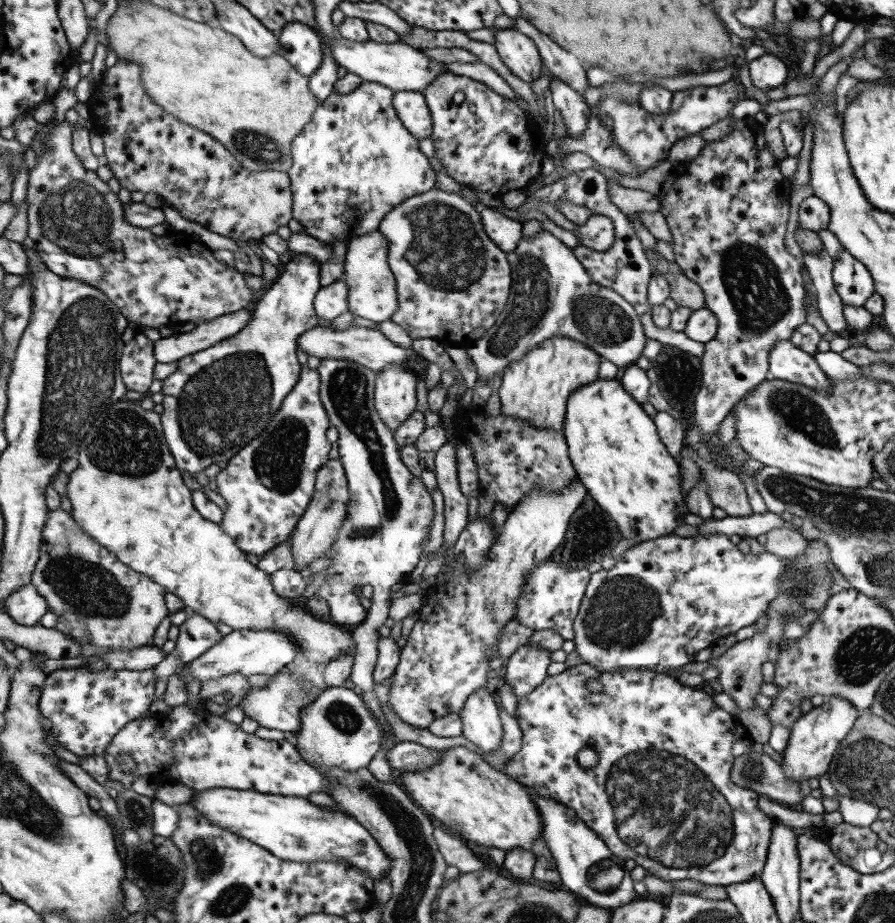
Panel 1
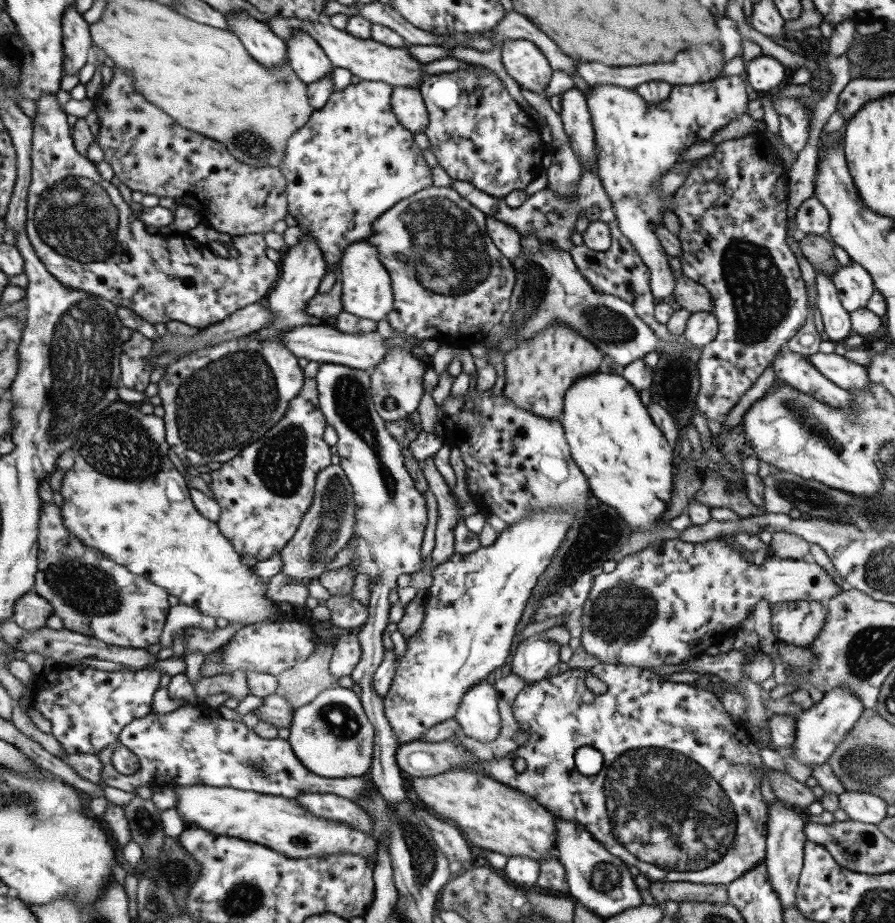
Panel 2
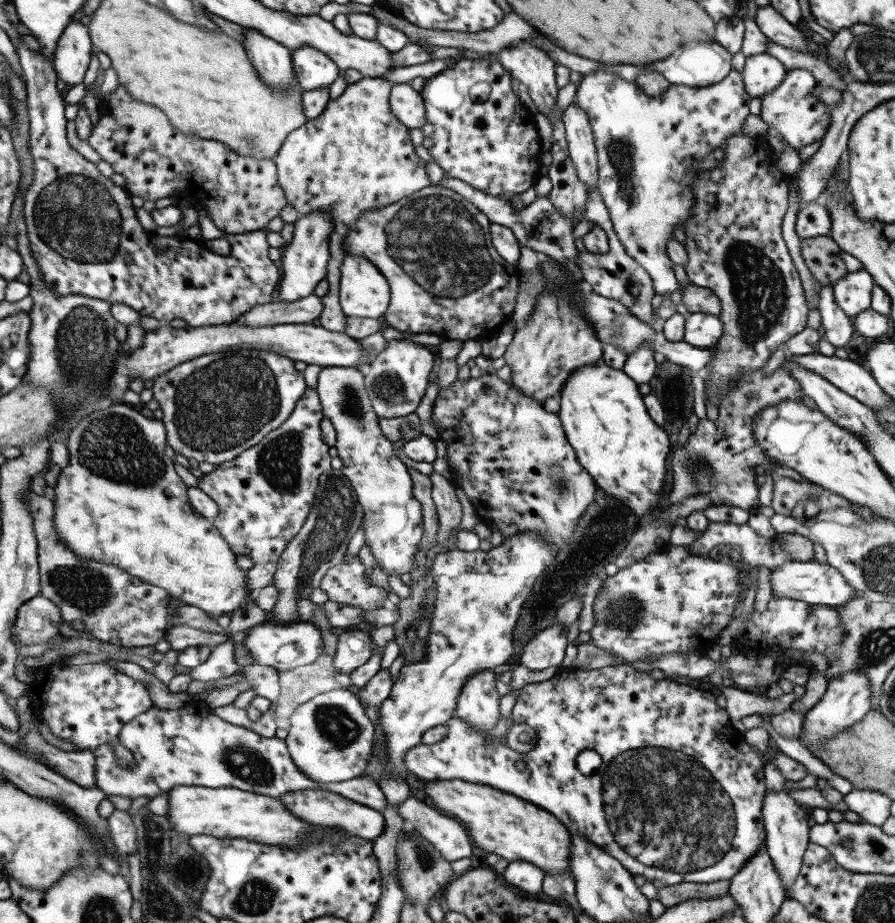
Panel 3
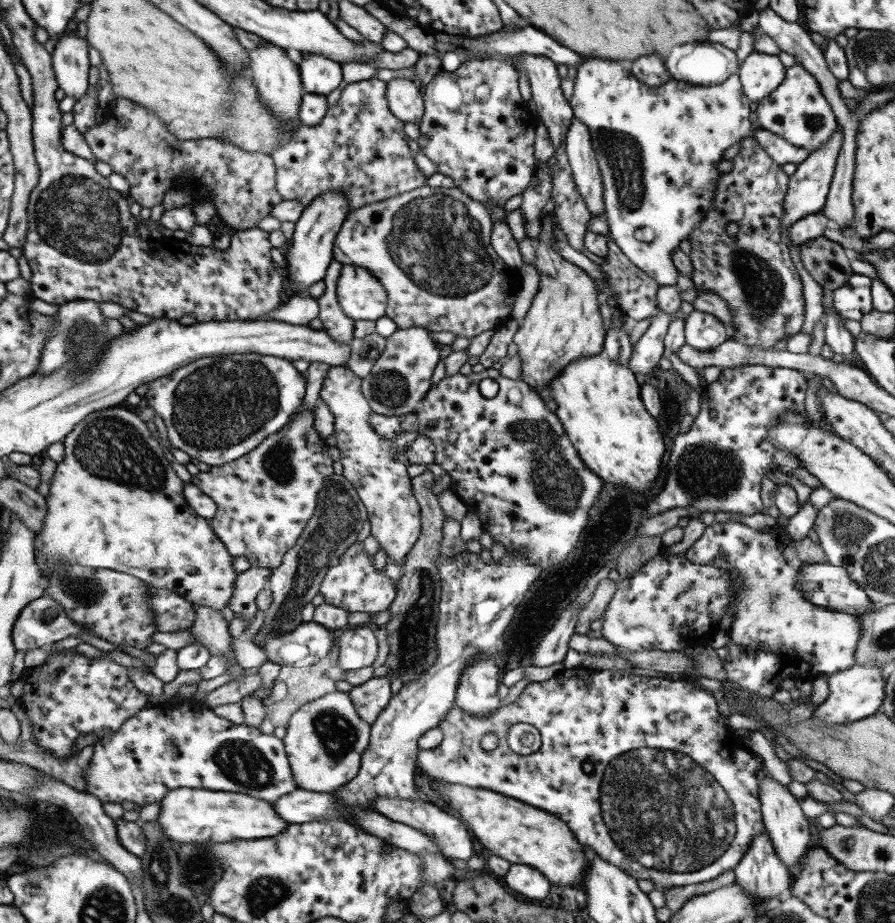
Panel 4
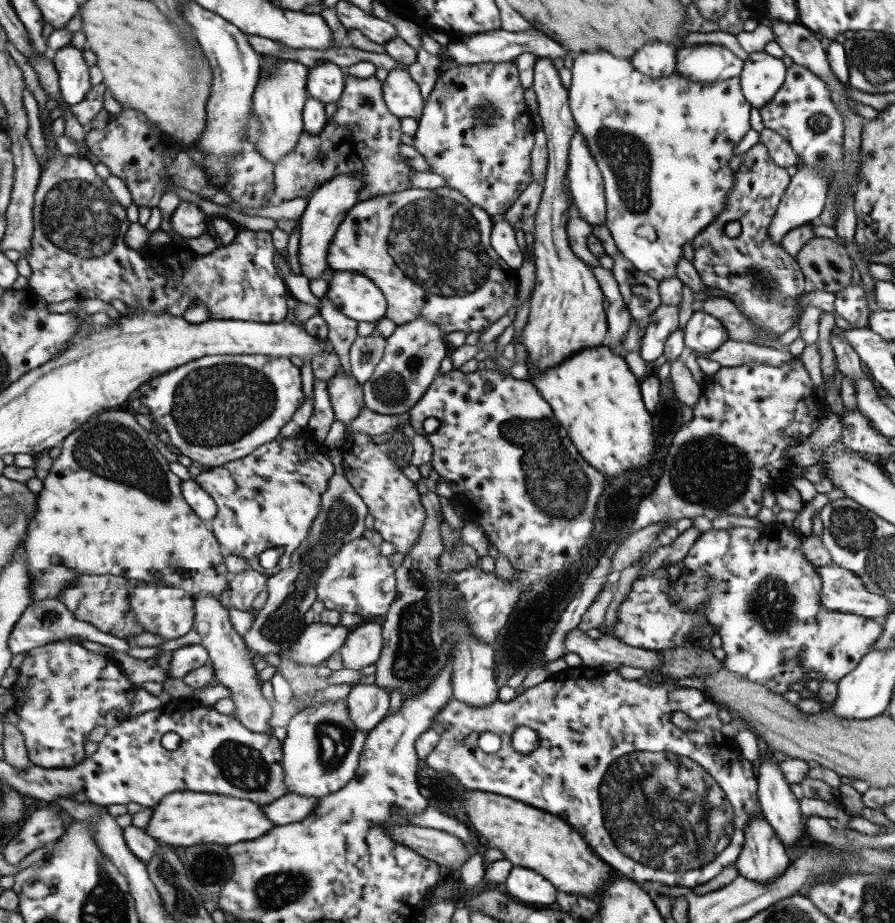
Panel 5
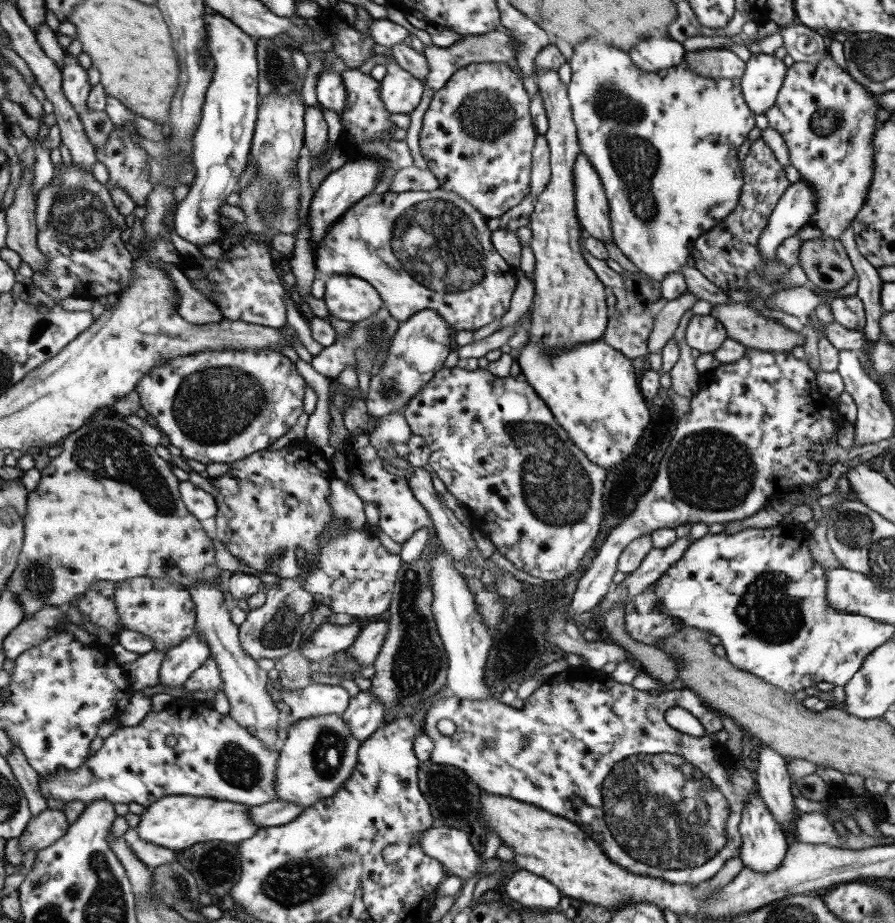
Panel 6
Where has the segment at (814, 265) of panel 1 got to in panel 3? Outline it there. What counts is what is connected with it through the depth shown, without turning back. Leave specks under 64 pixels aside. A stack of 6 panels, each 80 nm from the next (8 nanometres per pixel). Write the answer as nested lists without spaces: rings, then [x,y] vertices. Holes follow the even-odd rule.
[[[821,286],[819,290],[817,309],[821,317],[820,333],[835,350],[837,348],[850,350],[848,343],[854,331],[852,322],[835,304],[831,290],[829,286]]]

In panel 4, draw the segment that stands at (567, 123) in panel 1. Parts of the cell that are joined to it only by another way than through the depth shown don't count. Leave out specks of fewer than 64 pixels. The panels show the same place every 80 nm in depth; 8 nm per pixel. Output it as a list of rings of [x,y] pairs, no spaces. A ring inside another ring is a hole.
[[[571,117],[563,143],[577,192],[581,195],[591,216],[601,216],[604,212],[604,204],[600,172],[588,128],[577,117]]]

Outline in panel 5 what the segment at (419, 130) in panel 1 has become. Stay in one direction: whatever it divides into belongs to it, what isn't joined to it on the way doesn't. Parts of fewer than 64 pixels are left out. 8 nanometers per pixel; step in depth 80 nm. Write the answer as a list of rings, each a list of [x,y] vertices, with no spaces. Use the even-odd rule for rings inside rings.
[[[404,67],[390,68],[381,82],[382,97],[387,110],[399,118],[416,119],[422,113],[423,101],[417,83]]]

